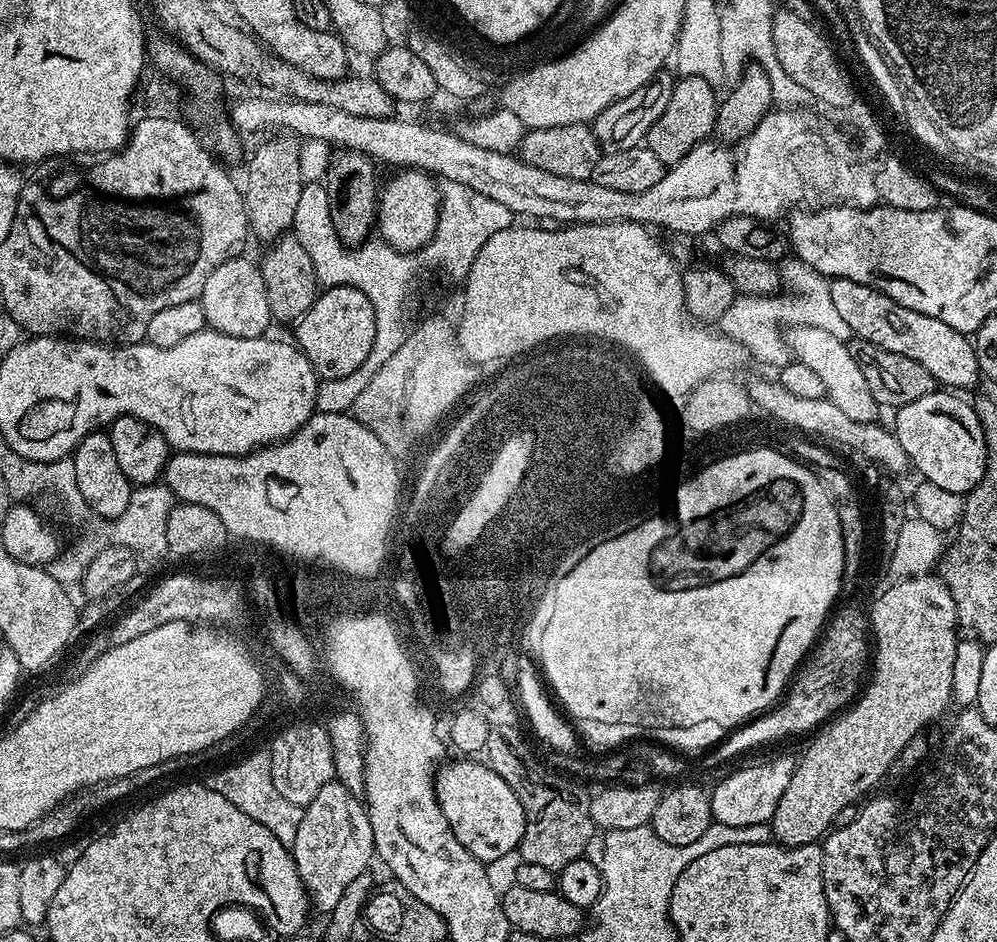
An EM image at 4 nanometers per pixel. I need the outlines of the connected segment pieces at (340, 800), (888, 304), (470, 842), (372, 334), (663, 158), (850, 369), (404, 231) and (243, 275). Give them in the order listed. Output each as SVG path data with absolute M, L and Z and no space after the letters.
M339 782L322 786L318 794L308 804L303 805L301 821L298 825L297 837L290 845L292 860L296 864L298 874L302 878L304 888L308 891L311 903L323 914L331 913L338 904L346 886L358 874L370 868L374 860L374 834L370 826L368 810L363 799L357 793L351 792Z
M832 280L827 287L835 309L850 326L855 339L874 342L874 346L882 346L890 354L902 354L902 358L914 358L945 389L960 390L956 388L972 388L981 383L975 343L965 333L954 330L954 326L946 326L946 322L938 322L930 314L918 314L918 310L910 310L860 282Z
M456 758L453 764L445 763L436 774L436 797L454 830L454 838L474 854L474 858L491 862L517 851L526 826L526 814L518 794L501 776L476 758Z
M343 284L337 288L325 287L310 306L310 310L295 325L294 343L312 364L317 377L323 379L342 378L346 374L354 374L362 362L366 362L366 354L370 354L370 346L374 346L376 337L376 317L374 306L370 306L370 298L362 294L362 290Z
M680 76L673 83L669 104L650 126L646 137L646 146L654 150L658 162L666 166L674 165L682 158L686 158L686 154L690 154L694 146L705 143L713 135L718 107L716 92L713 84L697 76Z
M812 326L789 327L785 331L784 339L793 357L810 367L810 370L822 379L826 399L834 402L834 406L838 406L838 410L842 410L850 418L854 418L854 422L870 424L879 417L876 415L882 412L882 408L876 404L871 387L862 375L862 370L854 362L854 358L850 357L847 343L838 340L825 330Z
M403 169L379 195L376 226L389 247L414 254L432 240L440 220L440 191L435 179L421 169Z
M238 255L232 260L222 262L222 266L218 266L214 274L206 278L206 286L202 286L202 294L198 302L204 311L204 323L211 331L221 332L230 338L261 338L267 333L264 331L274 324L270 314L270 302L266 302L266 286L260 273L259 263L251 264L244 259L243 255Z

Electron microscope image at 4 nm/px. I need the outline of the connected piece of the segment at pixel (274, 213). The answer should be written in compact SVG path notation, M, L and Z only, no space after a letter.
M276 134L273 140L260 144L248 160L248 188L243 189L244 209L248 212L248 226L253 237L275 242L291 229L294 210L306 183L300 177L301 141L292 134Z

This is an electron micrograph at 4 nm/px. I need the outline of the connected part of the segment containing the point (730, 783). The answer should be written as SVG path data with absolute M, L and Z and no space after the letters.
M772 756L769 760L760 760L757 764L748 764L729 776L724 776L711 789L712 819L715 823L745 828L755 824L767 825L771 821L774 810L778 810L778 802L786 786L790 786L790 778L796 769L796 760L788 756Z

